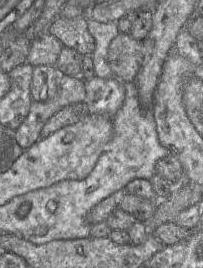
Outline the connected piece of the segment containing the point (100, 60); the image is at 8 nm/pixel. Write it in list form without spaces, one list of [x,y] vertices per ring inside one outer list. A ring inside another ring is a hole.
[[[88,20],[88,31],[95,40],[95,49],[91,54],[94,75],[100,78],[112,78],[114,74],[107,62],[108,48],[111,41],[119,34],[117,22],[102,23]]]

